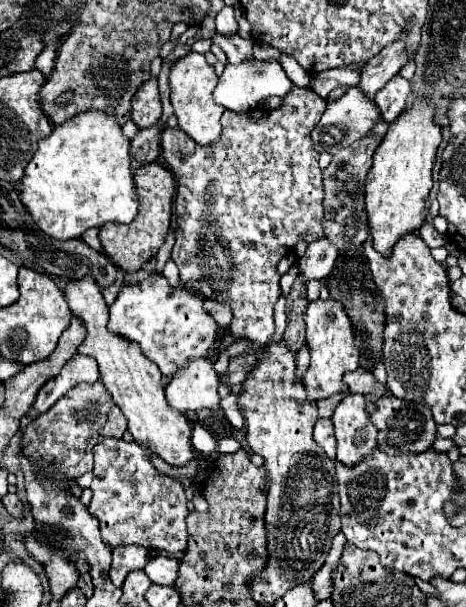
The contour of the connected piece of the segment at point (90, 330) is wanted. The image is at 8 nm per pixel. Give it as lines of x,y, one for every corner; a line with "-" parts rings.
85,278
85,282
69,282
65,288
65,300
71,312
81,318
87,326
87,338
79,346
79,354
91,356
97,360
101,382
111,392
113,402
121,408
125,418
129,420
129,432
139,446
153,450
159,458
167,464
179,468
185,466
193,458
191,446
191,422
187,416
175,408
171,408
165,400
165,390
161,386
161,372
149,358
133,346
133,342
125,342
115,334
109,334
107,320
109,320
109,306
105,304
101,290
93,286
93,278

